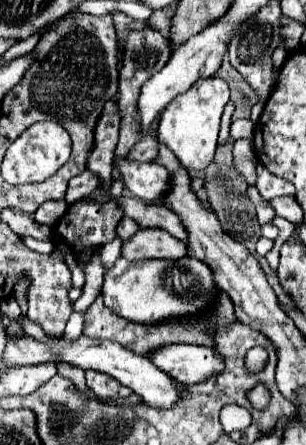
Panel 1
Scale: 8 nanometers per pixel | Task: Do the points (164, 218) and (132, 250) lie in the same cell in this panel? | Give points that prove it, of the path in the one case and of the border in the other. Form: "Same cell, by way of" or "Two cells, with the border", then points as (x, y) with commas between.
Two cells, with the border (141, 228), (165, 229), (170, 235), (173, 235), (176, 239), (181, 239), (187, 244)

